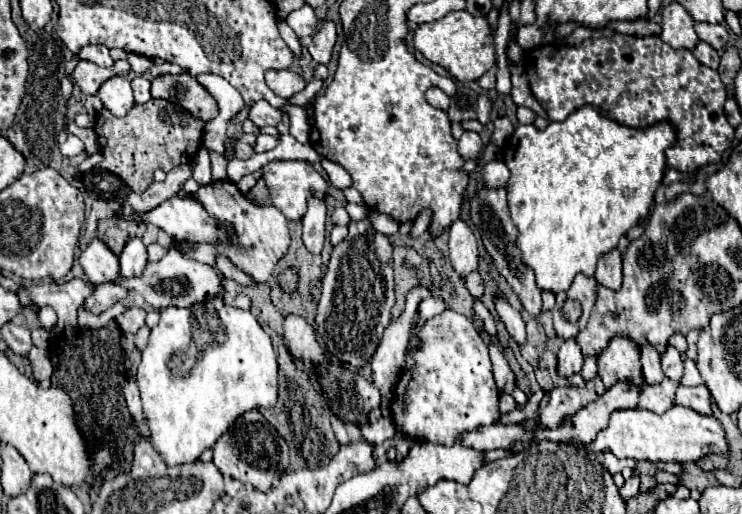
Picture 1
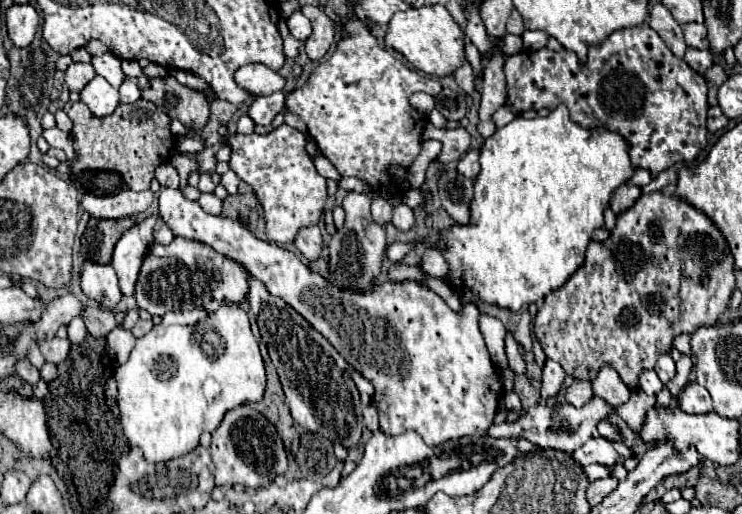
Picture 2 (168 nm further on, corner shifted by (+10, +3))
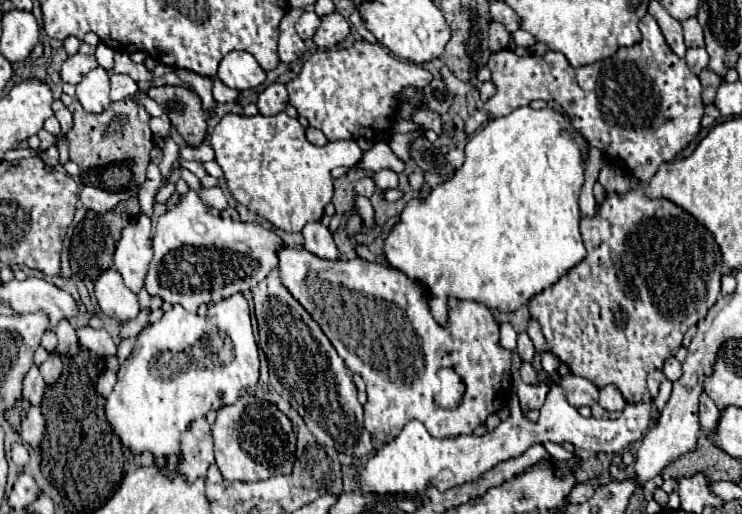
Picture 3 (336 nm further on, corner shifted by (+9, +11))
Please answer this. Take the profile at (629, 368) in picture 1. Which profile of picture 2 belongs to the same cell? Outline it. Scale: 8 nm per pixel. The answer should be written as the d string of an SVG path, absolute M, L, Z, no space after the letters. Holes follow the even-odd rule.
M604 365L596 379L592 381L592 389L596 397L606 399L612 407L618 407L620 403L626 403L630 397L628 385L618 377L618 371L612 365Z

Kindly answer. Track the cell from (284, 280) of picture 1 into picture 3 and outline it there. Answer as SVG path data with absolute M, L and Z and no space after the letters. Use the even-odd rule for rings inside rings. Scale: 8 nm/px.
M285 247L279 253L279 271L283 285L321 325L323 333L337 349L347 369L351 373L359 373L365 381L365 429L371 433L371 437L377 439L377 443L393 441L403 429L403 425L407 425L407 421L411 419L421 421L431 433L431 437L439 439L451 439L463 433L473 433L485 423L487 415L497 413L503 405L507 405L511 395L513 353L499 345L499 323L493 319L491 311L483 303L449 299L449 321L445 327L441 327L429 311L429 303L423 289L415 281L405 277L401 271L383 263L371 263L361 257L355 257L351 261L327 261L315 257L305 249ZM441 367L453 367L467 387L463 403L457 409L441 409L433 401L435 375Z

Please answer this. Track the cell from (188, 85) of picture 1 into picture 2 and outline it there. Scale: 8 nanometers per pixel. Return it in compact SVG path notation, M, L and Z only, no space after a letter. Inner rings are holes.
M172 75L148 79L142 99L152 101L172 119L180 119L188 129L202 129L210 117L210 101L206 95L178 83Z

